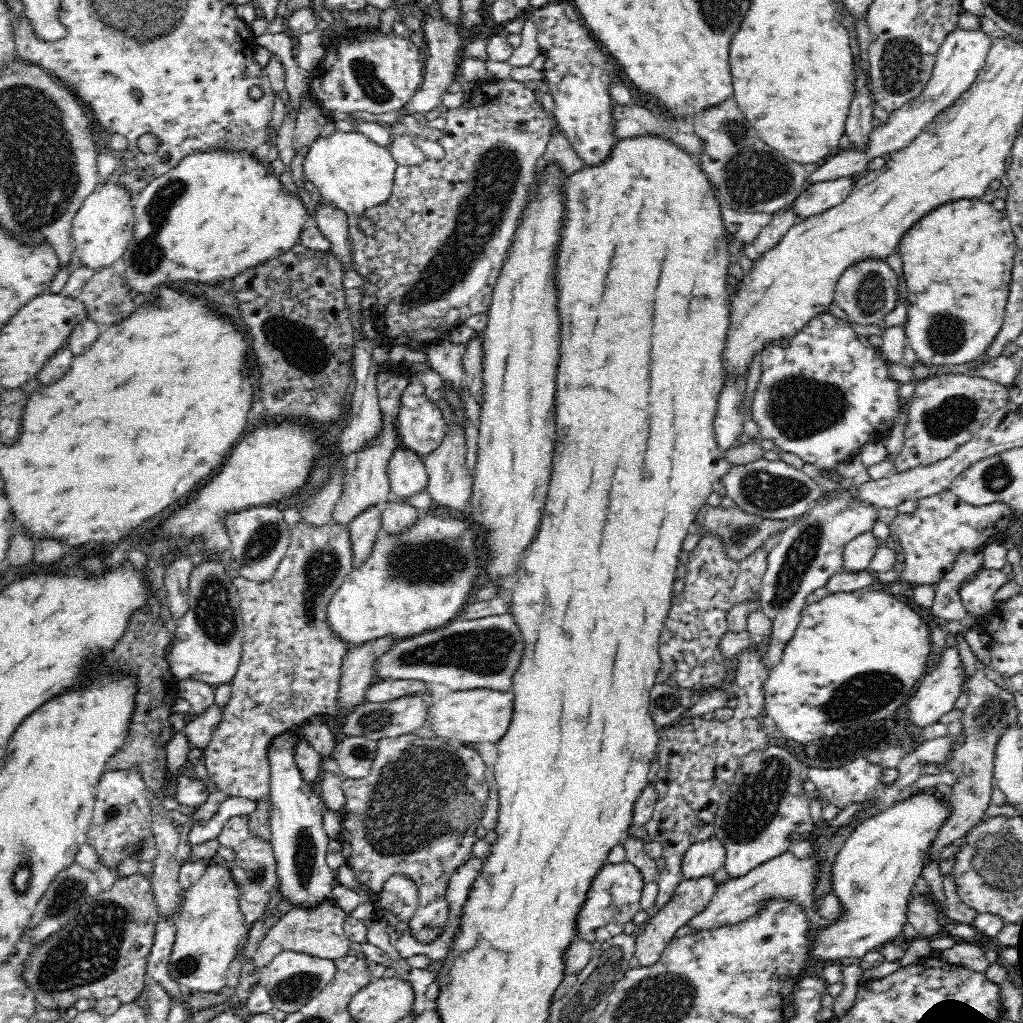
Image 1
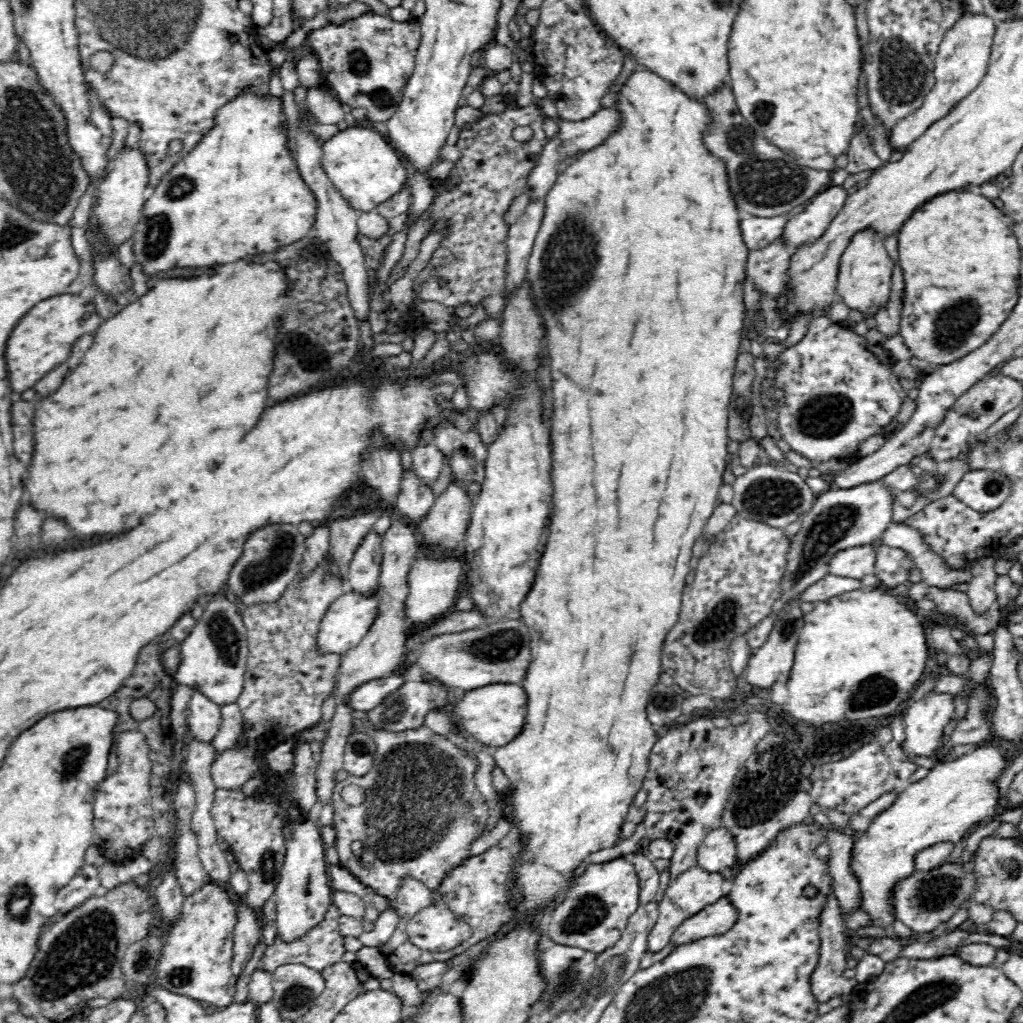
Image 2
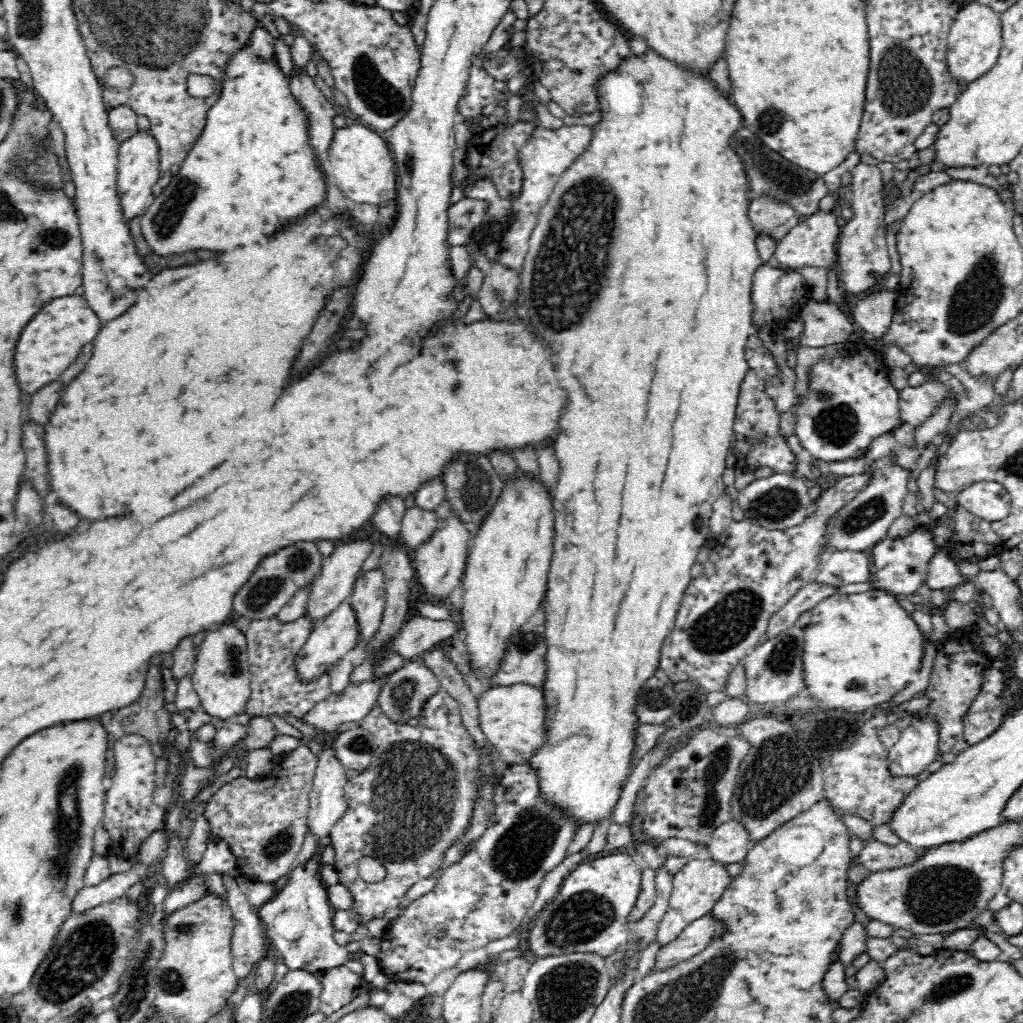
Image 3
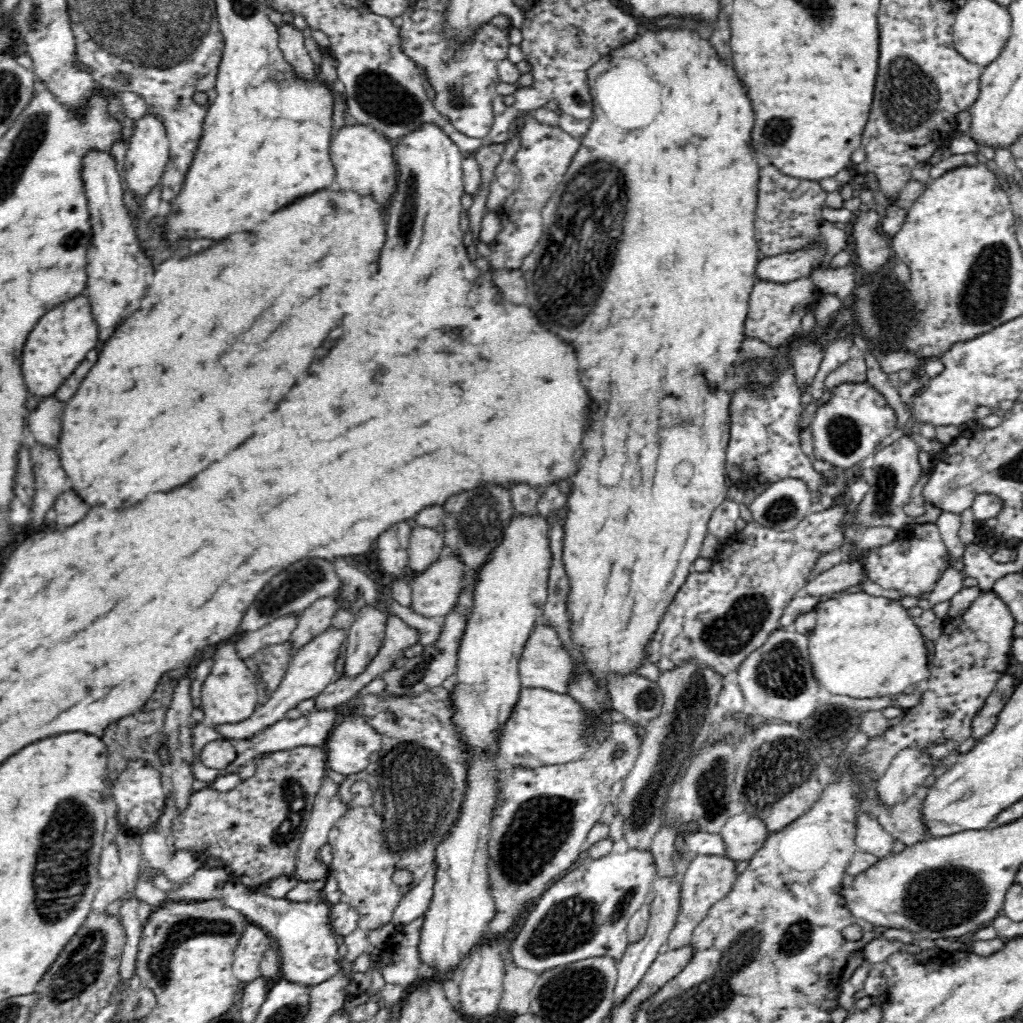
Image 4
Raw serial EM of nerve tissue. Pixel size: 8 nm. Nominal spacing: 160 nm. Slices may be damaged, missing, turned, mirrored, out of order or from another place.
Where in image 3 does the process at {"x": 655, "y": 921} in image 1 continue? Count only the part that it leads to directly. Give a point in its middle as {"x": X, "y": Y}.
{"x": 698, "y": 886}

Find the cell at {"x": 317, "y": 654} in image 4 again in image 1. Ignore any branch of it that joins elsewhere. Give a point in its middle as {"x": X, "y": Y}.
{"x": 415, "y": 584}

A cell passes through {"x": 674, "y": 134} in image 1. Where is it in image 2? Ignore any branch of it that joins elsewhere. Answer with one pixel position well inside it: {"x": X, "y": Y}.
{"x": 574, "y": 137}

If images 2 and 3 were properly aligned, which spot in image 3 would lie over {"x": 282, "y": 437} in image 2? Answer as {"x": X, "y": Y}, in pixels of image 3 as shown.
{"x": 282, "y": 437}

